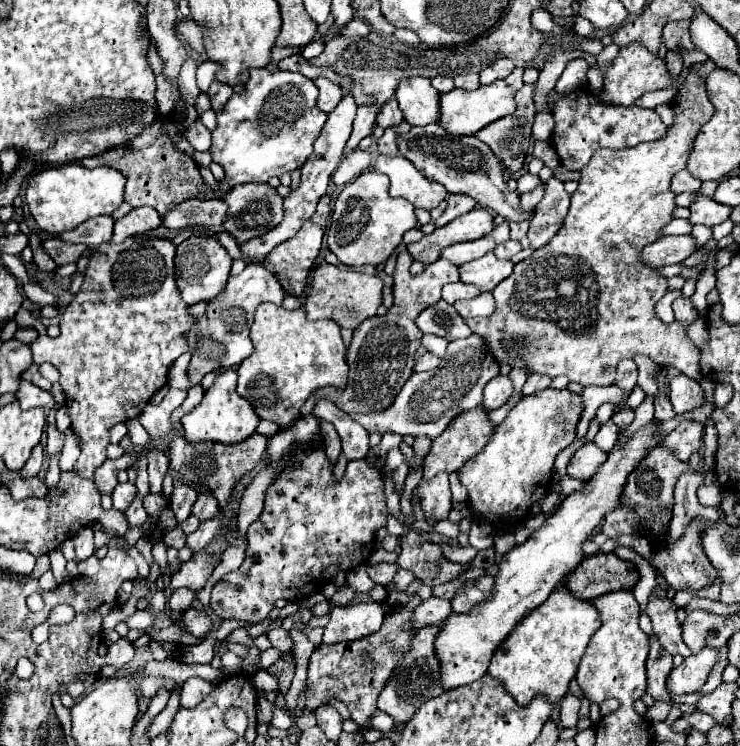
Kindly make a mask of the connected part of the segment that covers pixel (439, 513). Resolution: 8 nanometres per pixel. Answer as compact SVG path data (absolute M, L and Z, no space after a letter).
M439 473L435 481L419 483L419 497L425 521L443 521L451 511L451 489L449 489L449 475Z

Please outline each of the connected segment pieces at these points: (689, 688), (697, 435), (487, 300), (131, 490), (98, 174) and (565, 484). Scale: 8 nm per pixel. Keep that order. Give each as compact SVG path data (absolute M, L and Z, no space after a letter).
M703 647L699 653L693 657L687 657L679 667L675 667L667 679L669 691L673 695L683 695L683 693L695 693L709 677L711 669L719 661L719 649L713 647Z
M685 419L663 439L663 445L671 447L681 461L687 461L691 453L701 447L701 439L703 439L703 423Z
M481 293L473 299L465 299L465 301L455 301L453 305L457 309L457 313L467 319L467 317L487 317L495 311L495 301L491 293Z
M119 483L111 493L113 507L119 511L125 511L131 505L131 501L135 499L135 493L137 493L137 489L133 483Z
M67 163L43 169L33 177L29 177L25 201L37 225L41 229L47 227L43 231L47 231L49 235L59 235L61 231L67 231L61 227L75 229L77 225L85 223L91 217L111 215L123 203L123 187L125 177L111 167L85 169L79 163Z
M565 475L565 477L561 479L561 493L563 493L563 495L569 495L569 493L577 491L581 485L583 485L581 479L573 479L573 477Z

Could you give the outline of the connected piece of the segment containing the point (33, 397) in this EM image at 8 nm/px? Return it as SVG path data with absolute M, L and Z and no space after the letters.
M21 381L19 391L17 391L17 401L21 403L23 409L33 409L33 407L43 407L51 409L53 407L53 397L49 391L39 389L31 381Z

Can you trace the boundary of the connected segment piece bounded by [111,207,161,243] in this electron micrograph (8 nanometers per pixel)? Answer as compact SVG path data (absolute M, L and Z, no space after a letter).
M135 207L125 217L115 221L115 231L111 241L119 243L133 233L147 233L159 225L161 225L161 217L153 207Z

